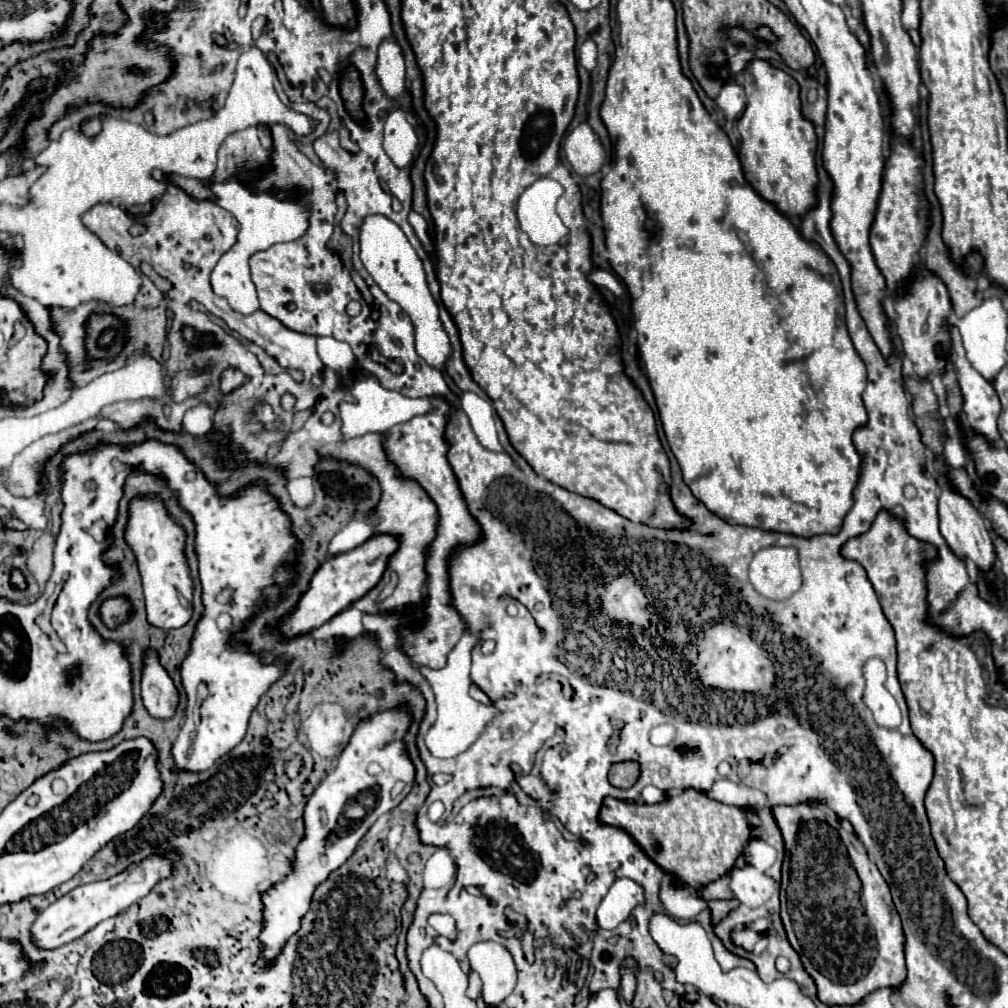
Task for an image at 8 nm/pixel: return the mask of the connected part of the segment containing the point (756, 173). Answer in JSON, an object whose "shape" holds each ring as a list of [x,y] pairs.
{"shape":[[[755,59],[737,75],[737,81],[745,87],[747,107],[739,119],[741,151],[739,159],[747,181],[767,201],[775,203],[781,213],[797,215],[811,205],[811,189],[815,189],[815,129],[801,115],[799,85],[781,69],[771,67],[767,61]]]}

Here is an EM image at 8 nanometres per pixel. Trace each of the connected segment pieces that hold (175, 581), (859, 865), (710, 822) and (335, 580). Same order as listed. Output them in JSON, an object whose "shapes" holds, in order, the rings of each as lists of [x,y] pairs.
{"shapes":[[[[141,495],[129,501],[129,521],[125,541],[131,547],[143,581],[147,623],[161,629],[179,629],[193,615],[193,579],[185,555],[185,529],[167,513],[157,495]]],[[[793,805],[793,807],[773,807],[773,815],[777,819],[777,825],[783,833],[783,841],[785,841],[785,861],[783,861],[783,879],[781,879],[781,919],[787,931],[787,937],[791,941],[791,945],[795,947],[795,951],[801,955],[801,961],[805,965],[805,969],[809,971],[809,975],[815,979],[817,983],[817,997],[827,1003],[827,1005],[855,1005],[859,1003],[865,995],[877,991],[877,989],[895,989],[905,981],[905,935],[901,929],[901,919],[899,913],[891,901],[891,893],[889,887],[885,883],[885,879],[881,877],[877,865],[867,857],[865,847],[857,841],[853,829],[835,829],[833,825],[827,825],[827,821],[815,821],[815,817],[807,817],[807,809],[811,809],[811,805]]],[[[687,789],[679,797],[667,797],[657,805],[639,805],[607,797],[599,819],[601,823],[625,829],[639,845],[643,845],[643,851],[657,865],[673,873],[677,881],[697,889],[731,871],[751,841],[751,825],[741,807],[723,805],[695,789]]],[[[383,533],[383,535],[373,535],[371,539],[367,539],[365,543],[361,543],[351,551],[345,551],[337,557],[329,557],[313,575],[309,591],[301,597],[295,611],[279,623],[279,631],[291,639],[291,637],[297,637],[299,633],[315,631],[317,627],[327,623],[331,617],[335,617],[337,613],[347,609],[351,603],[367,595],[381,581],[387,569],[389,557],[397,549],[399,549],[399,539],[389,533]]]]}

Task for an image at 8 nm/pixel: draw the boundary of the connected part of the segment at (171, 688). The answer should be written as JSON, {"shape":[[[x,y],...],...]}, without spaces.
{"shape":[[[147,649],[143,653],[141,667],[141,699],[143,707],[155,719],[171,719],[179,705],[179,691],[171,679],[171,675],[163,667],[159,671],[155,649]]]}

